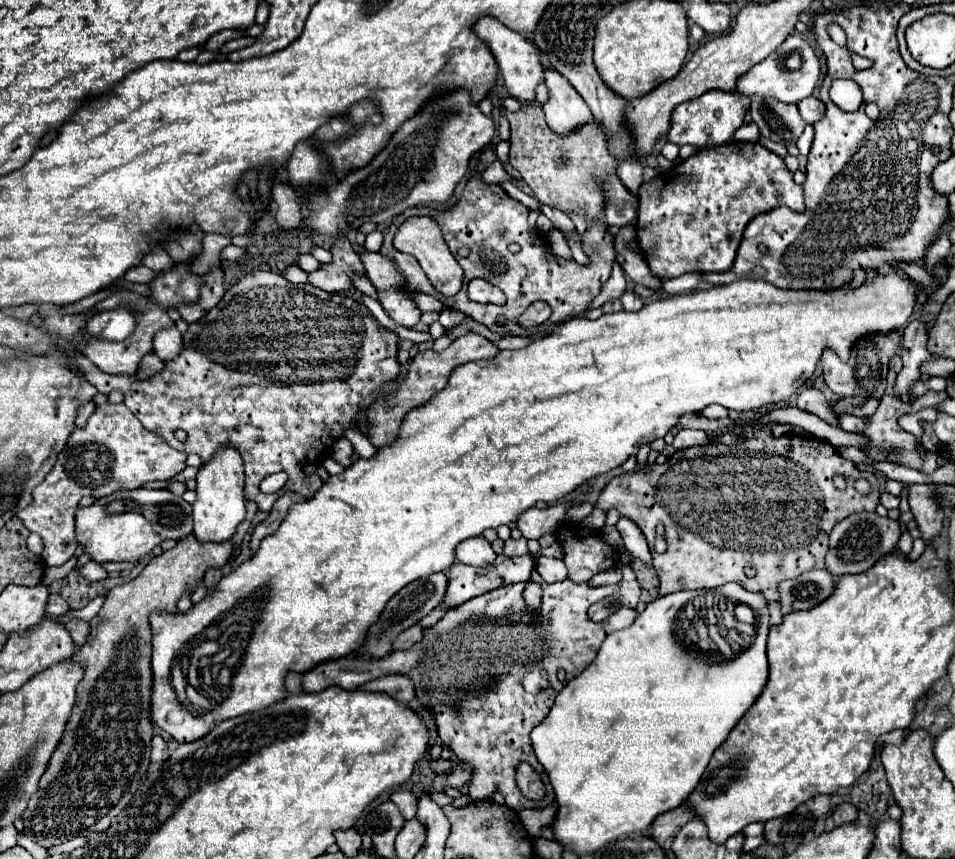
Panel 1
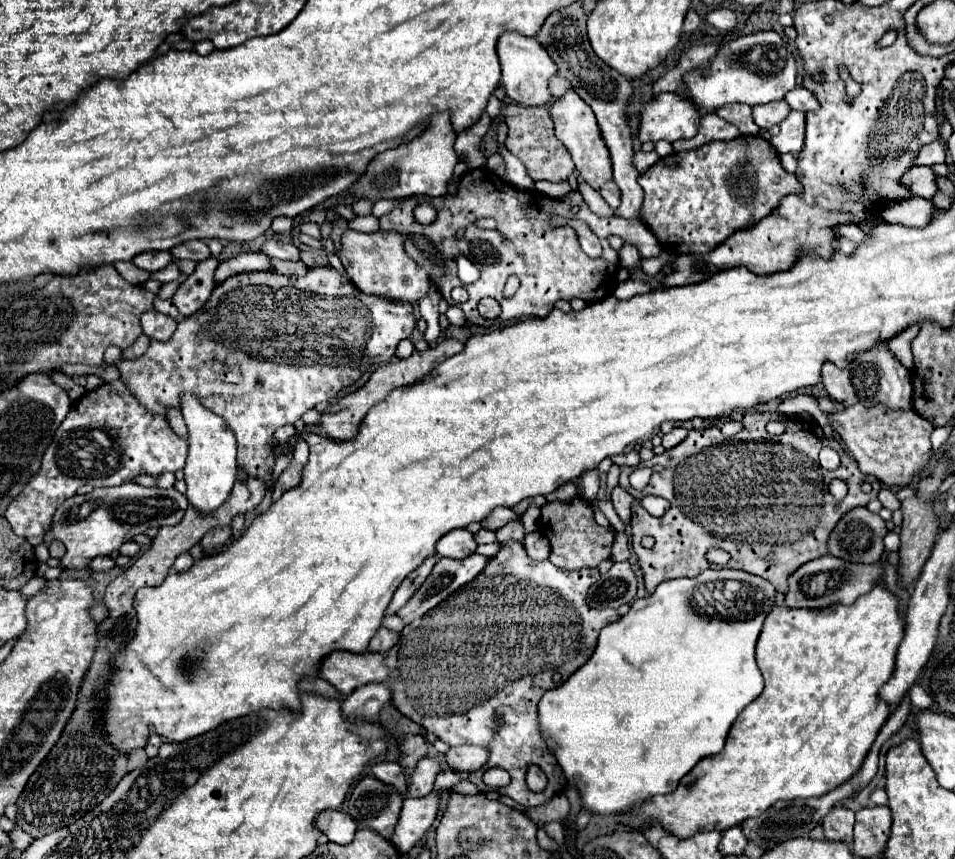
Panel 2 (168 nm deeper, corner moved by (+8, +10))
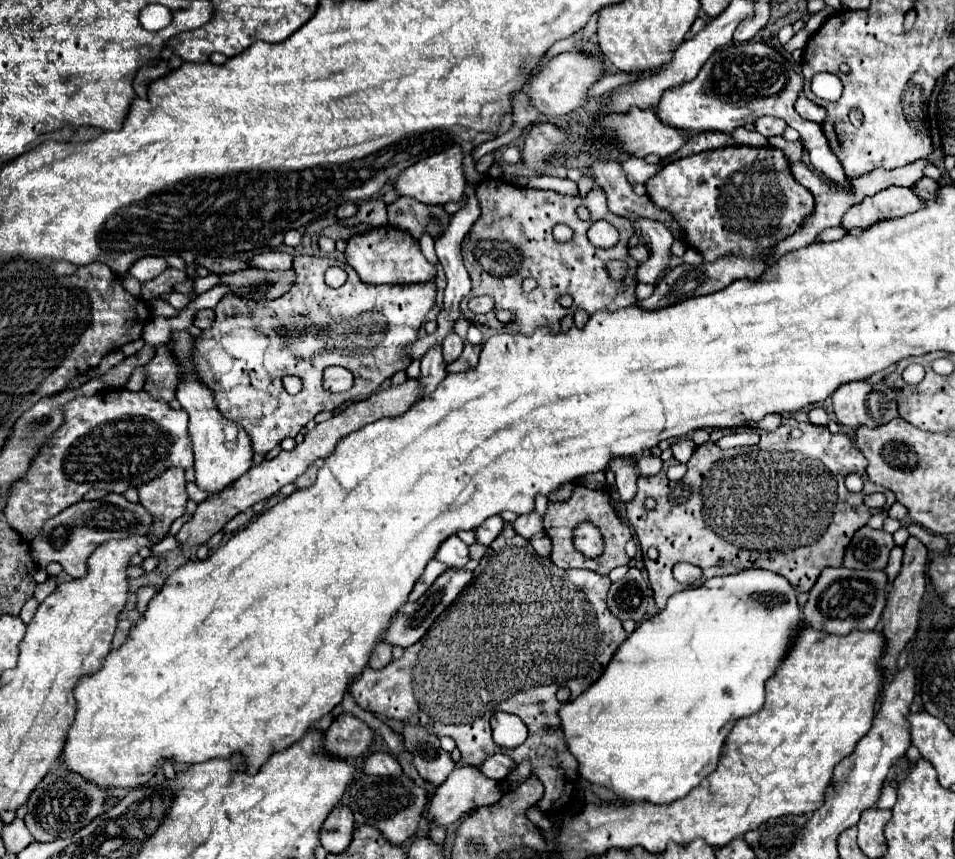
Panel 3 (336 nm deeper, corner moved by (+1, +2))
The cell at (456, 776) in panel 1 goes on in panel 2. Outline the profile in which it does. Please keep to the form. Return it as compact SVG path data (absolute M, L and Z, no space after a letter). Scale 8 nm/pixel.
M457 746L457 748L449 748L445 760L449 768L461 774L469 774L485 766L485 762L489 760L489 752L483 746Z

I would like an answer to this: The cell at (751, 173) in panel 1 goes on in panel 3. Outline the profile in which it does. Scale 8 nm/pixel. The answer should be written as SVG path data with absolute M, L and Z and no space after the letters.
M726 146L674 160L646 182L646 192L658 208L672 214L674 222L682 228L684 242L698 250L708 262L724 254L766 254L784 238L792 236L800 228L802 220L814 210L812 192L792 178L784 154L770 146Z

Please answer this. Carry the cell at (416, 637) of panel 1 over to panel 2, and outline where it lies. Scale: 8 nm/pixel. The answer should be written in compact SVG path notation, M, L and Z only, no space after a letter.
M381 626L381 630L369 642L369 652L385 652L385 650L393 648L397 640L399 640L399 634L397 632L389 632L387 628Z

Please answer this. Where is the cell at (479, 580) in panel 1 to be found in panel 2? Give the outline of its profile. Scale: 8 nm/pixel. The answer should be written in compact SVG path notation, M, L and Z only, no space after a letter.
M471 554L463 560L439 558L429 578L413 594L413 598L401 610L397 610L397 616L403 620L403 624L411 624L413 620L421 618L439 602L443 602L449 594L453 594L457 588L473 580L487 566L487 560L489 558L479 554Z

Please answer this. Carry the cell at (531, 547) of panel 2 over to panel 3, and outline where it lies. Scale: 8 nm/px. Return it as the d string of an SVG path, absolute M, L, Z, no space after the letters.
M544 532L534 534L534 536L530 538L530 544L532 544L532 548L538 552L538 556L542 556L542 558L550 558L552 542L550 542L550 538L548 538Z

